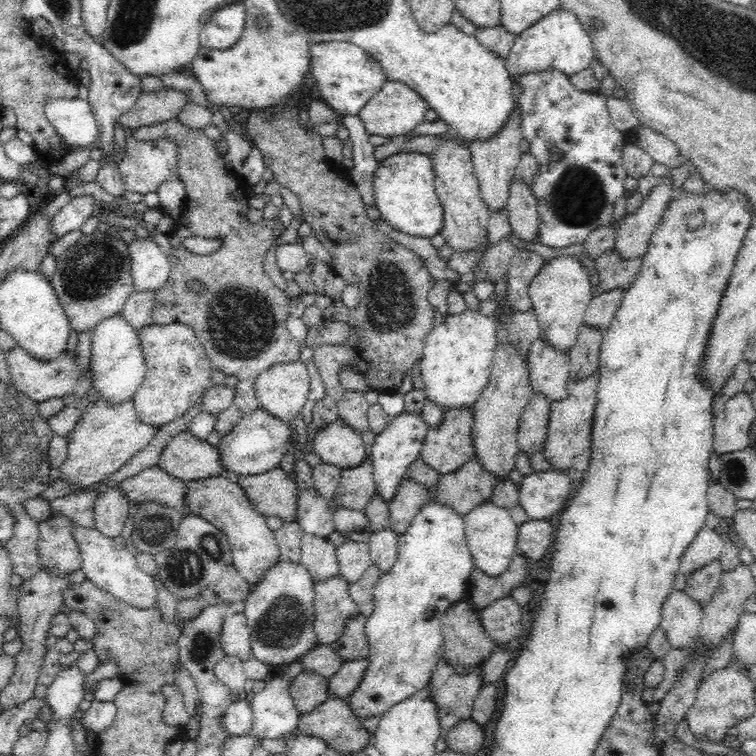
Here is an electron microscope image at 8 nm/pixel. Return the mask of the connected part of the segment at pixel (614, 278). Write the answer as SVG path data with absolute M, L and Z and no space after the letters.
M612 249L594 259L601 278L600 288L605 292L614 290L618 286L630 287L638 278L638 272L642 268L642 257L626 259L620 255L618 249Z

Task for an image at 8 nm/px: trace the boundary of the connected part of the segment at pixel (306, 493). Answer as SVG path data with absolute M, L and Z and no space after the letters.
M303 489L299 494L296 521L304 532L327 537L335 529L332 507L314 489Z

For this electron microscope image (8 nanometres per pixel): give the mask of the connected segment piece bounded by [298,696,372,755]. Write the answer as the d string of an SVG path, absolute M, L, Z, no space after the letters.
M330 696L312 712L301 714L298 729L320 736L344 755L358 752L372 742L370 731L362 725L349 698L340 696Z

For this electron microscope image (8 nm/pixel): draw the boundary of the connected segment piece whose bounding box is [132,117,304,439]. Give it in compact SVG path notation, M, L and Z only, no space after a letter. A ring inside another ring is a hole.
M174 117L158 124L141 124L132 131L132 134L138 140L154 140L156 137L166 135L176 139L178 143L179 178L186 186L187 202L176 222L175 232L170 234L173 245L172 257L170 257L171 271L164 286L157 290L157 308L152 318L153 322L158 324L180 323L192 327L198 340L204 345L213 368L238 377L235 386L236 394L230 408L216 415L215 431L224 439L244 415L259 407L255 387L257 376L273 364L300 359L300 350L304 347L304 344L292 337L286 328L286 318L290 316L289 299L282 291L278 291L277 286L274 286L263 265L263 259L268 250L284 230L277 222L277 218L272 221L263 218L258 225L246 227L248 224L246 210L249 208L247 192L234 186L235 175L224 169L224 161L214 145L215 142L204 133L204 129L184 125L177 117ZM191 236L206 239L224 237L225 242L214 252L202 255L192 253L183 246L183 241ZM189 278L204 281L207 292L196 295L186 291L184 282Z

